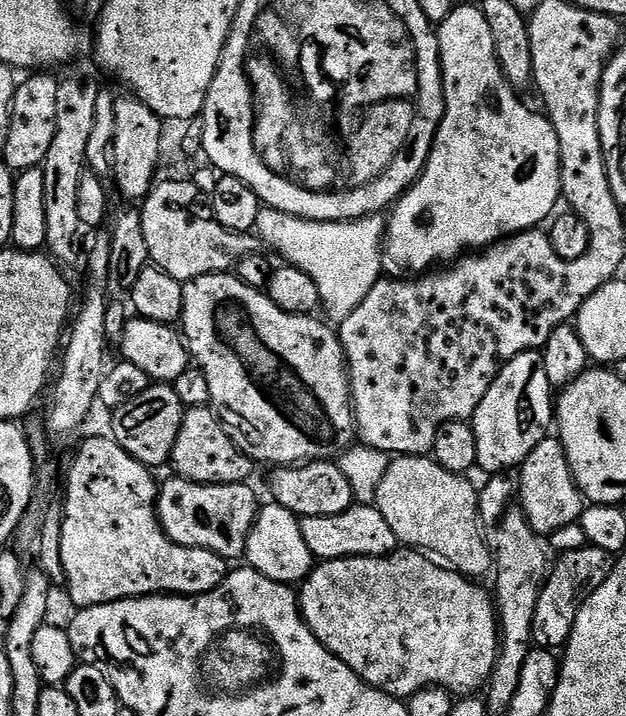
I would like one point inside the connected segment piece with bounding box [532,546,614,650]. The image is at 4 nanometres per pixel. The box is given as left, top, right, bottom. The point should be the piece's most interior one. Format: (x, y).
(578, 573)

